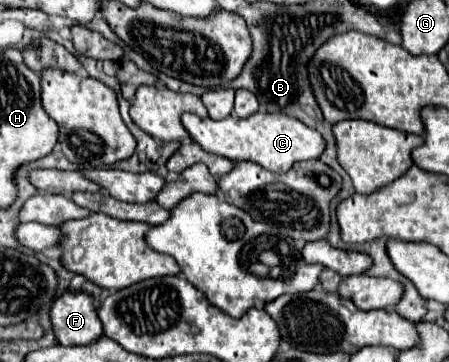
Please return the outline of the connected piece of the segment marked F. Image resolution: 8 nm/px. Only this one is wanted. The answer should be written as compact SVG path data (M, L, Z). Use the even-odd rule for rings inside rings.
M66 291L50 309L50 319L60 345L90 345L104 335L102 323L88 293Z

